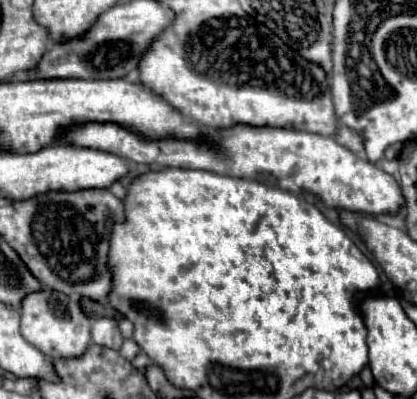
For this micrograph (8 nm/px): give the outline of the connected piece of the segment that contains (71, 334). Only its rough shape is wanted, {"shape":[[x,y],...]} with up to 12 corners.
{"shape":[[42,289],[20,303],[22,337],[48,357],[78,357],[90,319]]}

